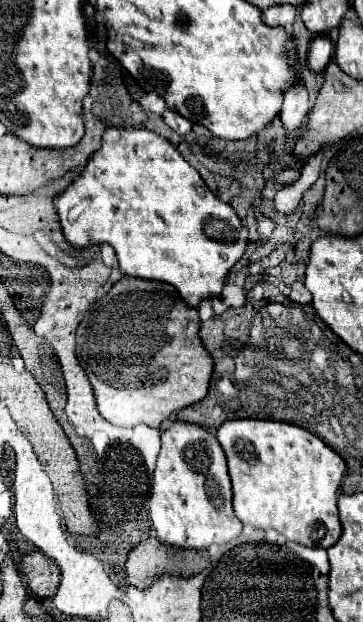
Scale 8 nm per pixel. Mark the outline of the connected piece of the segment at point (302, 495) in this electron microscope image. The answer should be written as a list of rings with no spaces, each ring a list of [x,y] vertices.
[[[227,420],[217,430],[233,484],[233,508],[243,524],[283,532],[309,548],[329,548],[341,536],[337,490],[345,462],[321,438],[295,424],[275,420]]]

